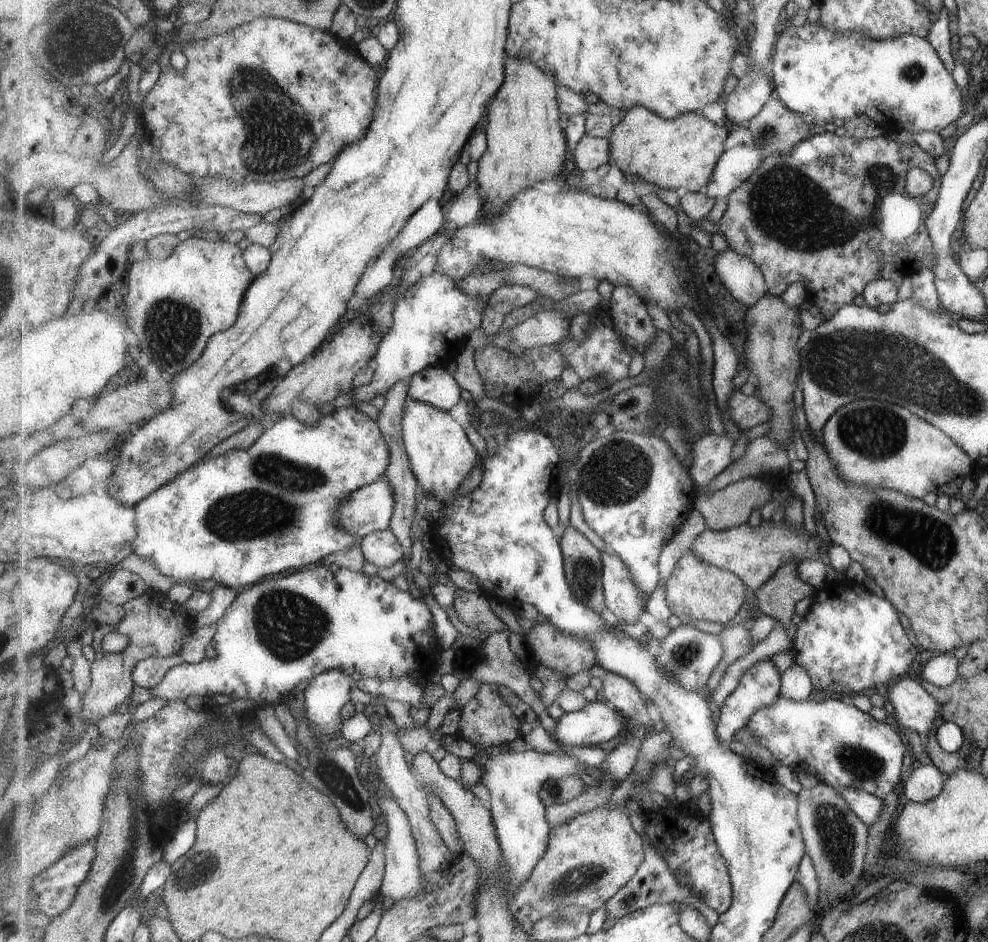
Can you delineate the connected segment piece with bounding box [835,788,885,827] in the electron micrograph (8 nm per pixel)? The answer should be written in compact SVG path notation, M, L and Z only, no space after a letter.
M837 788L835 792L845 800L849 810L867 827L872 825L881 816L885 804L875 796L853 788Z

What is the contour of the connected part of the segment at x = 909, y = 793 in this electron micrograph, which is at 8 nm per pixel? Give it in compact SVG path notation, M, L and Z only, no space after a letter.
M931 764L909 765L907 778L903 784L903 794L911 803L925 803L940 795L945 775Z

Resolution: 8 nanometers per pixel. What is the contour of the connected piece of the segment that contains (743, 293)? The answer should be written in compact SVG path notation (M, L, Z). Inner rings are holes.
M730 247L716 256L716 274L731 296L747 306L758 304L768 295L768 284L761 268Z

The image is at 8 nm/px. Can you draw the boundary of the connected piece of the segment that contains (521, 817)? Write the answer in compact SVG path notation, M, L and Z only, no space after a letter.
M499 746L499 747L493 747L491 749L487 749L485 750L483 753L479 753L475 758L471 759L472 761L474 761L481 769L482 769L482 779L480 780L480 783L482 783L489 791L490 793L490 803L492 806L492 816L494 819L494 826L495 829L497 830L497 834L498 834L498 840L499 843L501 844L502 847L502 852L503 852L503 856L505 857L505 860L507 860L507 864L509 864L509 874L507 874L507 879L506 879L506 884L507 884L507 892L509 892L509 894L511 894L511 896L513 896L513 898L515 898L515 896L517 896L517 892L521 892L521 886L523 886L523 884L525 884L525 882L527 882L527 878L529 878L529 876L531 876L531 872L533 872L533 868L535 868L535 866L537 866L537 864L539 864L539 860L541 860L541 858L543 858L545 856L545 852L547 852L547 848L549 848L549 840L550 840L550 833L552 832L551 826L549 825L549 822L547 821L546 818L546 807L544 806L544 801L541 800L541 788L544 788L544 783L550 778L550 777L565 777L565 776L571 776L574 774L579 774L579 776L581 774L586 774L586 769L588 767L593 767L593 766L588 766L586 763L584 762L579 762L579 760L577 758L575 758L574 756L569 756L569 754L565 754L565 753L559 753L559 752L540 752L537 750L529 750L529 749L525 749L523 752L515 752L515 750L509 750L509 748L507 748L507 750L505 750L505 746Z

